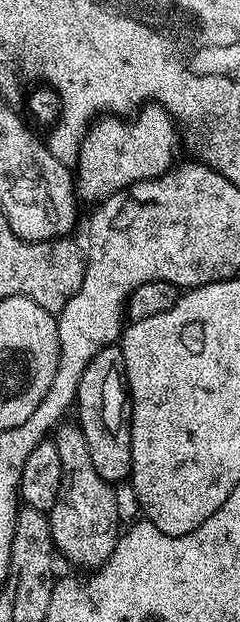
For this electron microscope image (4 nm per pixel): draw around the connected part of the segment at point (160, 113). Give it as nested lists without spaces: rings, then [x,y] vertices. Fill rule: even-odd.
[[[152,101],[144,104],[132,117],[106,113],[94,118],[79,145],[75,164],[76,194],[82,200],[85,198],[89,205],[96,205],[132,183],[164,175],[175,163],[176,129],[173,116],[160,103]]]

